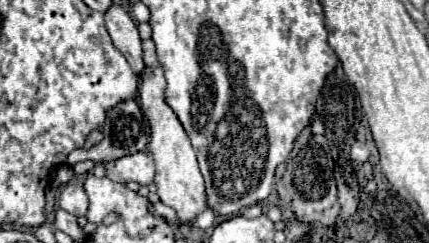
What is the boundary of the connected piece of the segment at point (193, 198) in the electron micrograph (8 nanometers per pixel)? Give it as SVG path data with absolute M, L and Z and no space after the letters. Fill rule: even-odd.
M143 40L143 62L149 68L149 72L141 74L139 104L141 104L141 110L147 116L149 126L151 126L149 152L153 154L153 160L155 160L155 186L157 186L157 194L159 194L163 204L175 208L177 218L183 224L191 226L195 216L199 216L207 208L205 182L203 182L203 176L199 172L195 148L191 146L191 142L189 142L189 138L187 138L179 118L173 114L173 110L169 110L169 106L165 106L165 98L163 98L165 76L163 76L163 70L159 66L159 62L157 62L153 40Z

